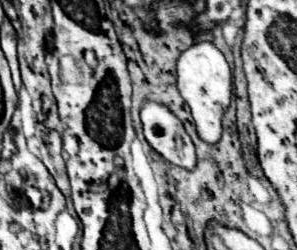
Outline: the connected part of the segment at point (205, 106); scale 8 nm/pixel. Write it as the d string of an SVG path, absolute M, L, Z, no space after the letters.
M197 42L187 48L177 60L177 88L191 110L195 120L197 136L207 142L215 144L221 138L221 118L229 108L231 92L233 92L233 76L225 56L217 50L211 42Z

